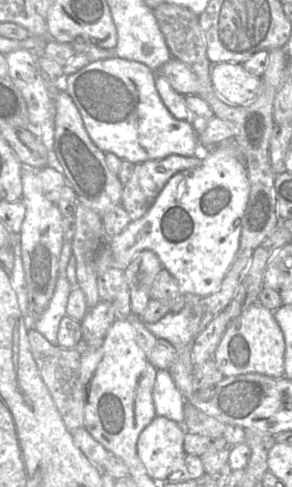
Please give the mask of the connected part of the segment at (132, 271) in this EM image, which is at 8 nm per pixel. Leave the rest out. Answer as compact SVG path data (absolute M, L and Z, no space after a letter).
M149 250L139 252L124 270L130 294L131 312L140 315L147 307L157 274L163 269L158 256Z

